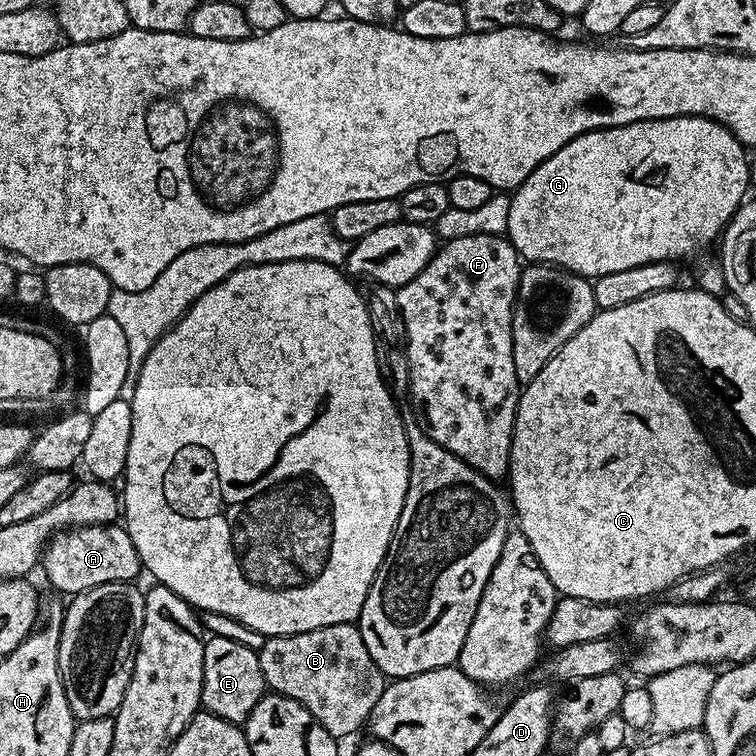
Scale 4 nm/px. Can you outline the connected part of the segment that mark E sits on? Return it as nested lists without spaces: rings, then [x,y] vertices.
[[[213,635],[205,639],[204,648],[200,695],[203,711],[214,714],[231,724],[244,725],[250,718],[250,710],[254,710],[254,706],[258,706],[260,699],[266,695],[259,651],[250,646],[242,646],[242,642]]]

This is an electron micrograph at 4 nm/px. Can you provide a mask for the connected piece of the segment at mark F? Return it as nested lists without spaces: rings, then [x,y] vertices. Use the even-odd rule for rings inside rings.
[[[472,234],[441,243],[428,265],[394,292],[394,303],[404,315],[408,335],[406,379],[412,383],[411,407],[416,419],[438,446],[497,482],[508,475],[512,431],[522,391],[521,382],[514,374],[512,349],[512,308],[516,305],[521,271],[521,257],[507,238]]]

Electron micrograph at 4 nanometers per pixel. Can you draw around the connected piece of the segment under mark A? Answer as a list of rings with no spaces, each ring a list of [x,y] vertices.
[[[119,523],[92,524],[88,528],[69,528],[55,533],[42,557],[42,569],[60,592],[75,594],[103,584],[123,584],[141,575],[142,565],[127,528]]]

